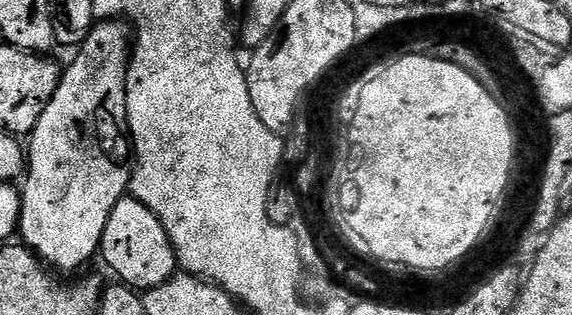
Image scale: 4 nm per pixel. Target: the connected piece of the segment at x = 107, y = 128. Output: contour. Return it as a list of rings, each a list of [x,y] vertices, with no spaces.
[[[101,21],[89,30],[88,37],[76,48],[73,64],[66,71],[64,68],[58,78],[55,93],[28,140],[29,147],[27,143],[25,187],[20,188],[19,239],[54,272],[77,271],[92,255],[98,254],[108,217],[129,189],[131,139],[125,74],[129,68],[131,35],[127,27],[125,32],[124,26],[121,21]]]

